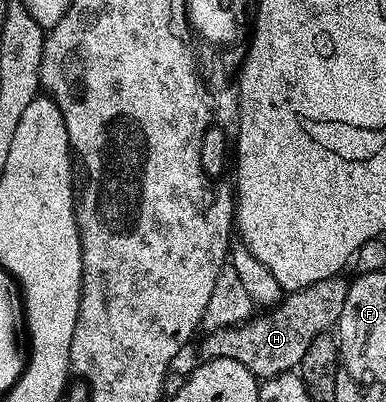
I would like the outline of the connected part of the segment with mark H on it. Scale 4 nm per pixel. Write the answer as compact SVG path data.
M340 275L324 278L313 286L289 292L271 311L253 316L239 327L207 332L196 347L201 360L238 361L262 381L297 368L314 340L333 330L341 319L349 284L343 279Z

